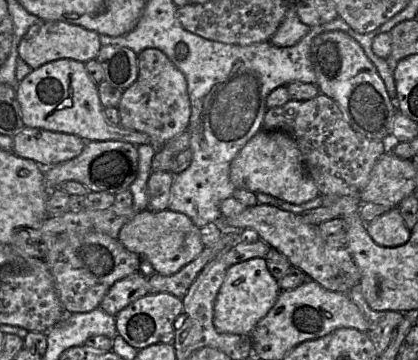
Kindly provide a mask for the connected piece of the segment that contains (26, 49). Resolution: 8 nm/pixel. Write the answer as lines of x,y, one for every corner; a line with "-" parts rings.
40,19
23,36
18,46
18,54
34,70
46,63
63,58
86,63
97,58
101,47
100,35
95,31
62,21

